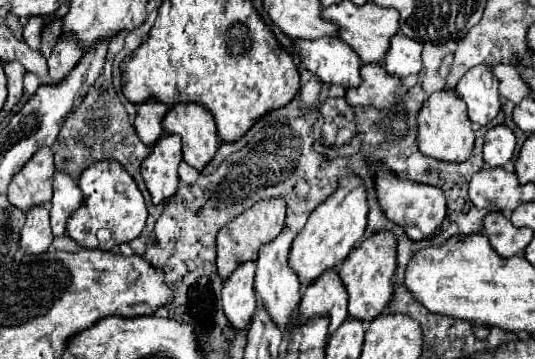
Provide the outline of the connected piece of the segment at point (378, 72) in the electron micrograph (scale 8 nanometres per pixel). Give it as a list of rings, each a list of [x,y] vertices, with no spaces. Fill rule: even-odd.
[[[379,62],[363,64],[361,72],[363,84],[359,84],[359,88],[351,88],[351,92],[345,92],[345,100],[351,106],[375,106],[387,110],[407,94],[407,88],[401,84],[401,80],[387,74]]]

